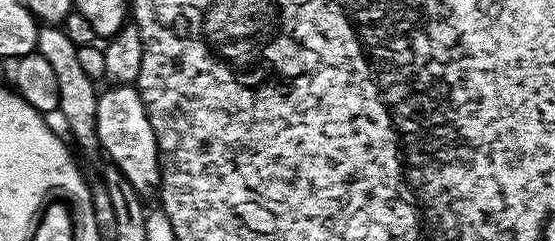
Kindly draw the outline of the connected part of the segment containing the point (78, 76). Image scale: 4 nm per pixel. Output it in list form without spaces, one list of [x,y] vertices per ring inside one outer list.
[[[59,26],[40,27],[35,43],[41,58],[53,66],[53,71],[57,73],[57,94],[59,95],[58,115],[63,116],[67,123],[67,128],[71,131],[71,136],[75,139],[74,147],[84,152],[89,159],[95,160],[101,156],[99,139],[97,138],[97,102],[99,101],[100,89],[96,81],[91,80],[88,74],[80,65],[78,50],[80,45],[69,42],[69,38]]]

